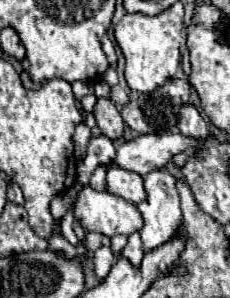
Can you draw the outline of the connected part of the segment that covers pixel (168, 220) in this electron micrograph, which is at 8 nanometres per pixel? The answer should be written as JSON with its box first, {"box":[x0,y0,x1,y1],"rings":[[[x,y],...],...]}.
{"box":[139,169,185,253],"rings":[[[165,169],[161,171],[153,171],[149,175],[143,177],[145,179],[145,189],[147,189],[147,199],[143,203],[139,203],[139,211],[143,215],[143,229],[141,233],[141,241],[143,241],[143,249],[145,253],[161,247],[163,243],[171,241],[177,235],[185,235],[185,227],[183,227],[183,215],[181,215],[181,207],[179,207],[179,193],[175,187],[175,177],[171,173],[167,173]]]}

